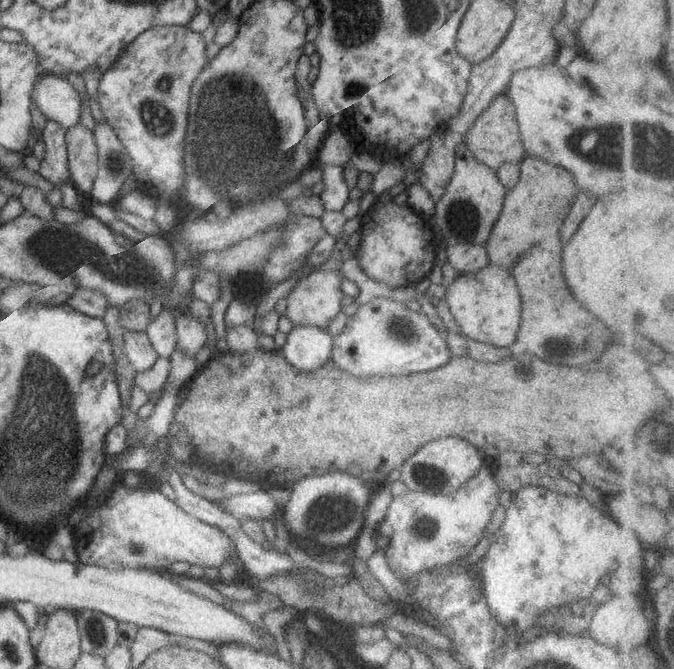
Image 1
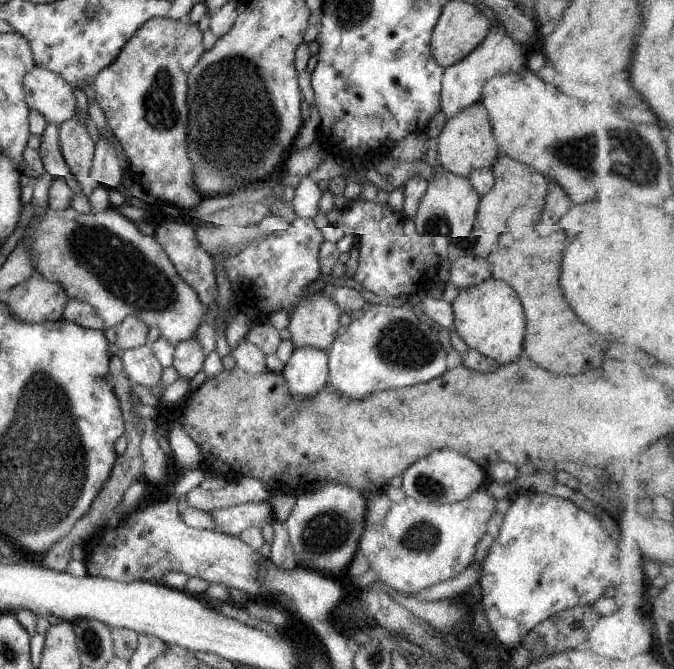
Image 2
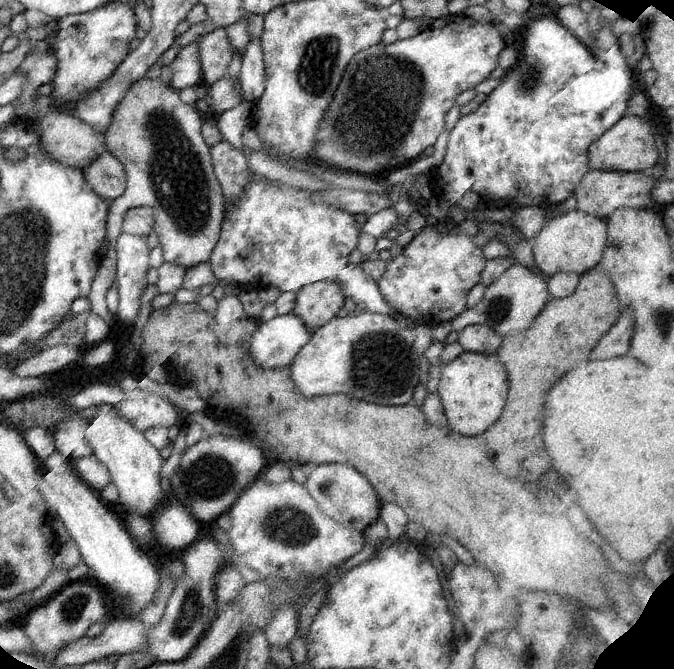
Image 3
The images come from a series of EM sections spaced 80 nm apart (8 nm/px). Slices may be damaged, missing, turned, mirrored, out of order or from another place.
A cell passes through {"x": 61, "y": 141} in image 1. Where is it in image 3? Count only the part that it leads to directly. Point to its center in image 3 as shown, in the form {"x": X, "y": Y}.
{"x": 186, "y": 68}

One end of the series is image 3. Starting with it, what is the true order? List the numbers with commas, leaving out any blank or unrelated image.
3, 2, 1

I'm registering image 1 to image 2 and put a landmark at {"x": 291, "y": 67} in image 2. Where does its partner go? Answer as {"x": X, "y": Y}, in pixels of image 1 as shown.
{"x": 293, "y": 77}

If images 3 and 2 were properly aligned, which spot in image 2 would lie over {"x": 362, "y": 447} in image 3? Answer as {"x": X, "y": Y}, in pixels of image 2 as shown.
{"x": 429, "y": 430}

